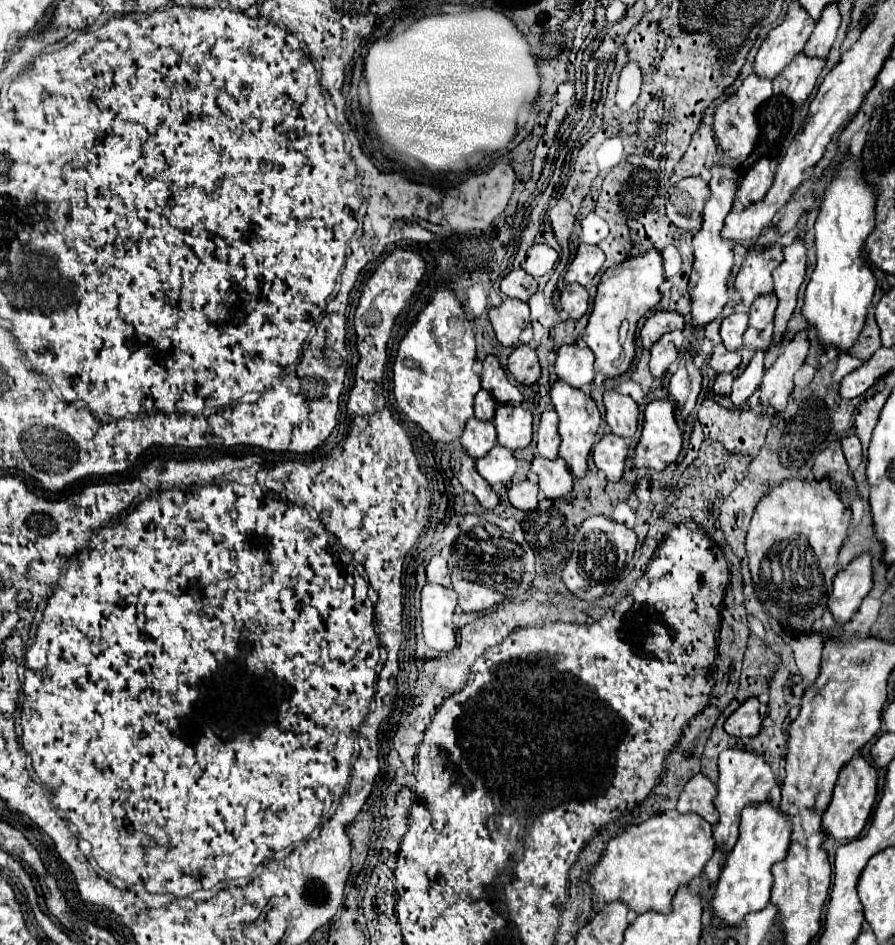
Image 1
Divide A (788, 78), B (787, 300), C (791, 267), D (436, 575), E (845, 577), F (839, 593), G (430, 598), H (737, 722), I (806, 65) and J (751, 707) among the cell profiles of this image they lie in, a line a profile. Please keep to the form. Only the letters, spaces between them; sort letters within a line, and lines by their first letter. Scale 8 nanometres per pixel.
A I
B C
D
E F
G
H J

